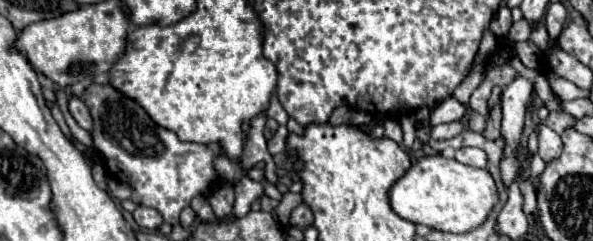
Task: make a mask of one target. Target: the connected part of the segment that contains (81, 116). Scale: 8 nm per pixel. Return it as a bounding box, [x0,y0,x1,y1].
[68,98,92,132]

